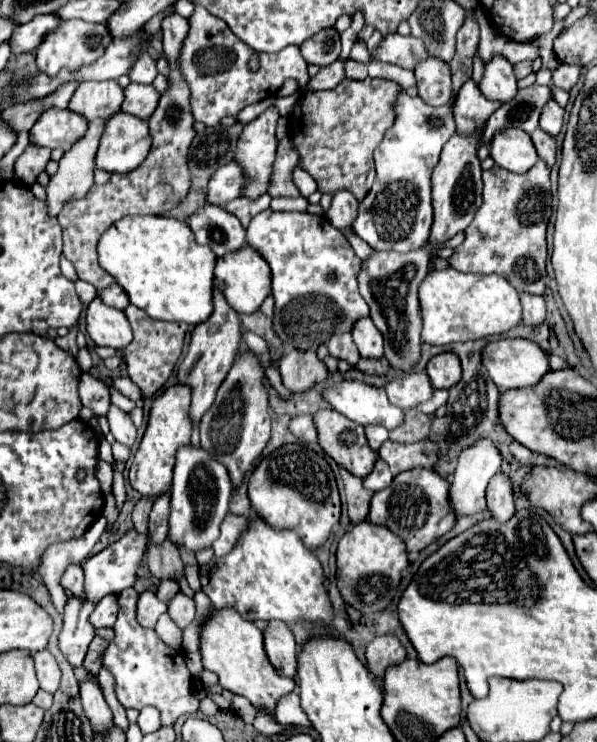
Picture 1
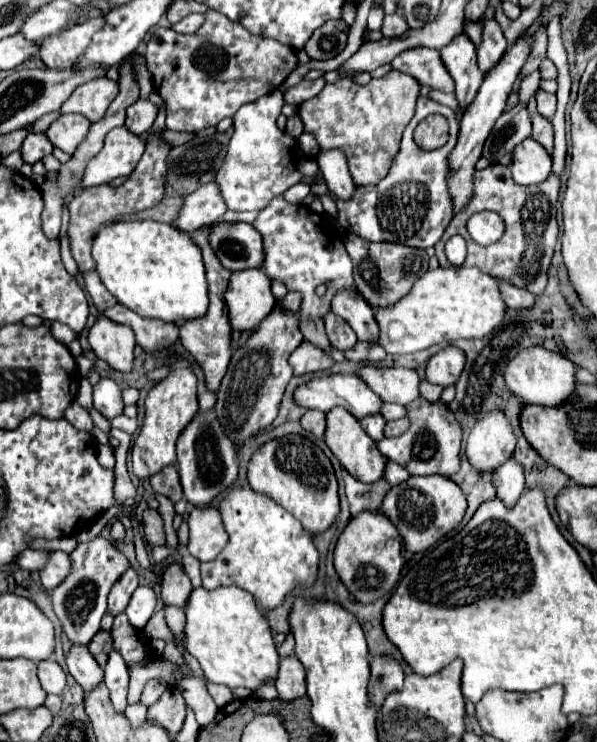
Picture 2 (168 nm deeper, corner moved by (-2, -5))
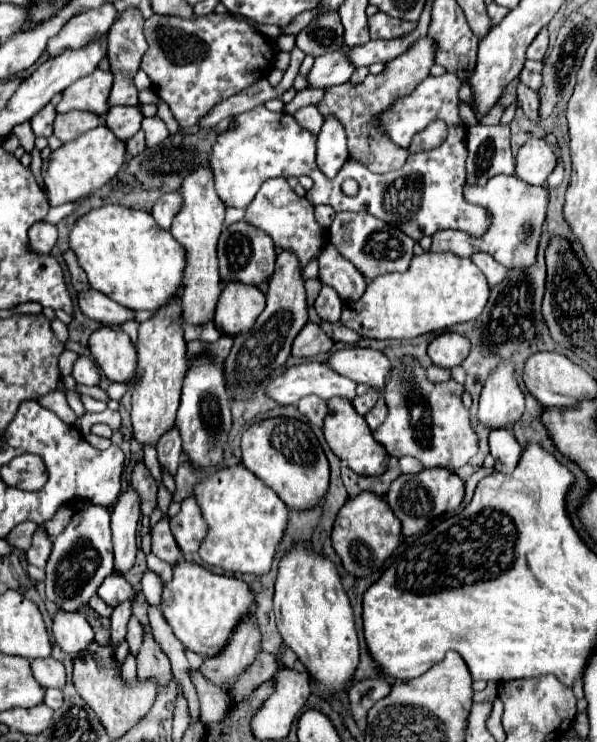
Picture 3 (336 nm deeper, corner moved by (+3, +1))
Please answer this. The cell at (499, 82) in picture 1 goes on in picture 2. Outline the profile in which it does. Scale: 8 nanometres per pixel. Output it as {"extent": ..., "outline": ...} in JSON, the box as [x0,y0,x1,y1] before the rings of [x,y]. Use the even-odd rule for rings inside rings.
{"extent":[478,19,508,73],"outline":[[[492,19],[486,21],[484,33],[482,33],[482,45],[478,49],[478,67],[482,73],[488,73],[492,67],[498,65],[498,61],[504,57],[508,49],[508,43],[502,35],[500,25]]]}

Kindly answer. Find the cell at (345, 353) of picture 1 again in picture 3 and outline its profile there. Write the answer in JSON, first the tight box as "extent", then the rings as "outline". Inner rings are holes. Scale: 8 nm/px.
{"extent":[315,285,343,321],"outline":[[[323,285],[319,297],[315,299],[315,311],[321,319],[325,321],[339,321],[341,317],[341,309],[343,309],[343,303],[339,299],[339,295],[335,293],[335,289],[331,289],[329,285]]]}

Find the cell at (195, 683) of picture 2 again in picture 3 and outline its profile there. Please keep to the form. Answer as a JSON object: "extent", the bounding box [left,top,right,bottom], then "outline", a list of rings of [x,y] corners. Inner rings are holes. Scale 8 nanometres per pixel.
{"extent":[141,569,163,605],"outline":[[[147,569],[147,571],[143,573],[143,579],[141,579],[141,589],[143,589],[143,593],[145,593],[145,597],[147,597],[147,601],[149,601],[149,603],[159,605],[159,597],[161,597],[163,581],[161,581],[161,577],[159,577],[155,571]]]}

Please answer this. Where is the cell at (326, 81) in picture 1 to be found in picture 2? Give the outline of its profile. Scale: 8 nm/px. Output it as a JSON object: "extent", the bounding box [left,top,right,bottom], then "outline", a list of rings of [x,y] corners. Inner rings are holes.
{"extent":[284,79,326,105],"outline":[[[304,79],[300,85],[296,85],[296,87],[292,87],[290,91],[286,91],[284,101],[292,103],[292,105],[300,105],[302,101],[308,101],[308,99],[316,97],[316,95],[324,89],[324,85],[326,85],[324,79],[316,79],[316,81]]]}

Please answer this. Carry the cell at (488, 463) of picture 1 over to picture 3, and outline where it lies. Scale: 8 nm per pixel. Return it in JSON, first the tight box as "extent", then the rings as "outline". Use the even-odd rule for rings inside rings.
{"extent":[479,359,525,427],"outline":[[[505,359],[487,377],[479,401],[479,419],[485,427],[513,427],[525,409],[525,395],[515,381],[515,363]]]}

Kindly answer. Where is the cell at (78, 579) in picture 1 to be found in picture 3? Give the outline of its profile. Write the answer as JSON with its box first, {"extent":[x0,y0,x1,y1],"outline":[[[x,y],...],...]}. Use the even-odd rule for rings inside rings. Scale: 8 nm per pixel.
{"extent":[27,527,51,567],"outline":[[[37,527],[37,531],[33,533],[33,541],[31,547],[27,549],[27,561],[35,567],[41,567],[47,563],[47,557],[51,553],[51,541],[47,539],[47,531],[45,527]]]}

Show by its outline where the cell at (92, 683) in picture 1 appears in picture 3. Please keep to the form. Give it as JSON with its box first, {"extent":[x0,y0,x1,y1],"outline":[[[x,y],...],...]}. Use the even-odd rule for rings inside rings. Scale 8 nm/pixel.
{"extent":[53,609,93,657],"outline":[[[57,609],[53,617],[53,637],[57,645],[71,657],[85,653],[93,639],[93,629],[81,611]]]}

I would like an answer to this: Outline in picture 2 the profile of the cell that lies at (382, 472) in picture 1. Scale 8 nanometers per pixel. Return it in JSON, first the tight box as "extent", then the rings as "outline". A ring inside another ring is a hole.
{"extent":[384,461,410,487],"outline":[[[388,461],[386,463],[386,471],[384,471],[384,479],[388,481],[388,485],[390,487],[394,487],[394,485],[400,485],[402,481],[406,481],[410,475],[398,465],[398,463],[392,463],[392,461]]]}

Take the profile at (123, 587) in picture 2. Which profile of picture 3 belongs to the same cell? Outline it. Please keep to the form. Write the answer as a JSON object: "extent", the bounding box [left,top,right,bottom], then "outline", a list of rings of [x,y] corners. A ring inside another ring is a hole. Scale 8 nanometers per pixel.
{"extent":[111,487,141,573],"outline":[[[127,487],[127,491],[119,495],[111,513],[117,573],[129,571],[135,563],[135,553],[137,553],[135,537],[137,537],[139,519],[141,519],[141,497],[133,487]]]}

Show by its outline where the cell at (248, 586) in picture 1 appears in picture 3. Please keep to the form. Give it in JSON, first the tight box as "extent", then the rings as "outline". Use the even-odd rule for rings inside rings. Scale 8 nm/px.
{"extent":[193,463,289,575],"outline":[[[243,463],[211,473],[195,485],[193,495],[209,527],[207,537],[199,547],[203,561],[221,571],[241,571],[253,575],[267,573],[289,519],[287,505],[279,499],[279,495],[275,495],[273,489],[269,489]]]}

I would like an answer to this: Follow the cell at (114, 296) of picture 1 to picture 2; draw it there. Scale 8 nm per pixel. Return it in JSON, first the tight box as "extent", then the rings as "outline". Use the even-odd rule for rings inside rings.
{"extent":[84,271,118,313],"outline":[[[94,271],[94,273],[86,273],[84,279],[86,279],[86,289],[88,289],[88,293],[90,293],[90,297],[92,297],[96,309],[98,309],[100,313],[104,313],[106,309],[118,305],[118,301],[116,301],[114,295],[104,287],[104,283],[102,283],[100,277],[96,275],[96,271]]]}

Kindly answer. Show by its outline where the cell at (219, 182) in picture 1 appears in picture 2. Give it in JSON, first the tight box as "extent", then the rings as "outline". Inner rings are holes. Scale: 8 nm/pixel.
{"extent":[176,181,228,233],"outline":[[[210,181],[188,195],[188,199],[184,201],[184,211],[180,211],[176,225],[186,233],[196,233],[198,229],[220,221],[226,211],[228,207],[224,203],[220,185],[216,181]]]}

